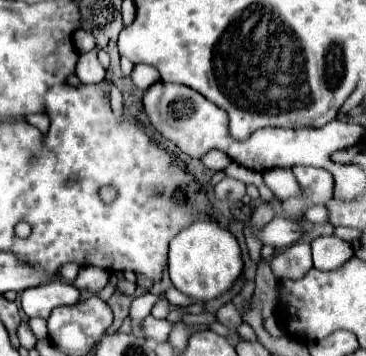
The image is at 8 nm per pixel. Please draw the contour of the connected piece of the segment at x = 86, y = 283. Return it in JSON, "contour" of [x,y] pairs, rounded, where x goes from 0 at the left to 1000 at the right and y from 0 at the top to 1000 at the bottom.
{"contour":[[[224,750],[202,801],[213,812],[246,812],[257,823],[268,823],[290,795],[295,795],[295,778],[301,767],[284,761],[284,756],[268,756],[268,750]]]}

